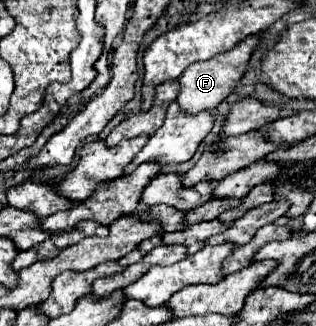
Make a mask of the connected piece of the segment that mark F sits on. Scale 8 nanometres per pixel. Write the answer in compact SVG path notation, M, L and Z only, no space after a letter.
M253 35L253 37L247 37L241 43L237 43L227 53L221 53L221 55L209 59L209 61L199 61L199 63L189 65L185 69L185 73L179 77L181 91L179 91L177 103L181 105L181 109L187 111L187 113L199 113L199 111L205 111L205 109L213 111L235 89L239 79L245 75L247 63L249 63L251 53L257 47L257 43L259 43L259 35Z

